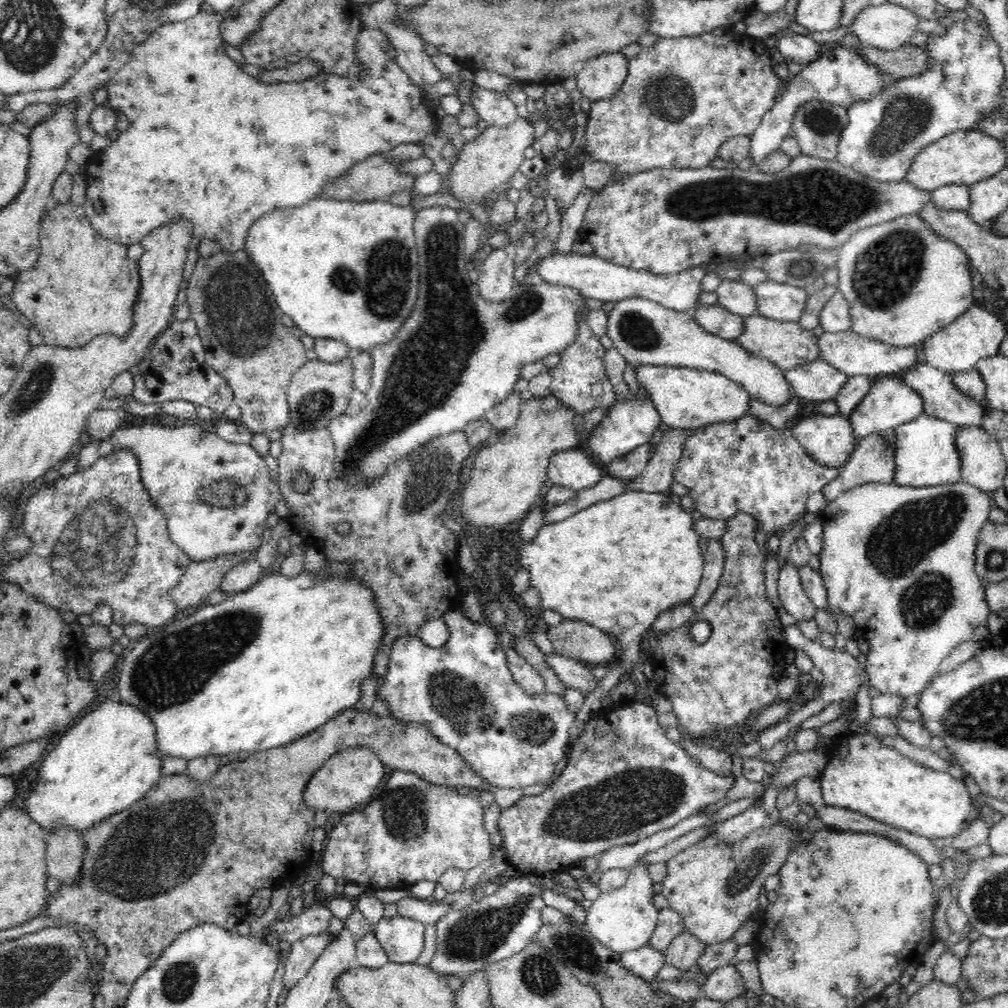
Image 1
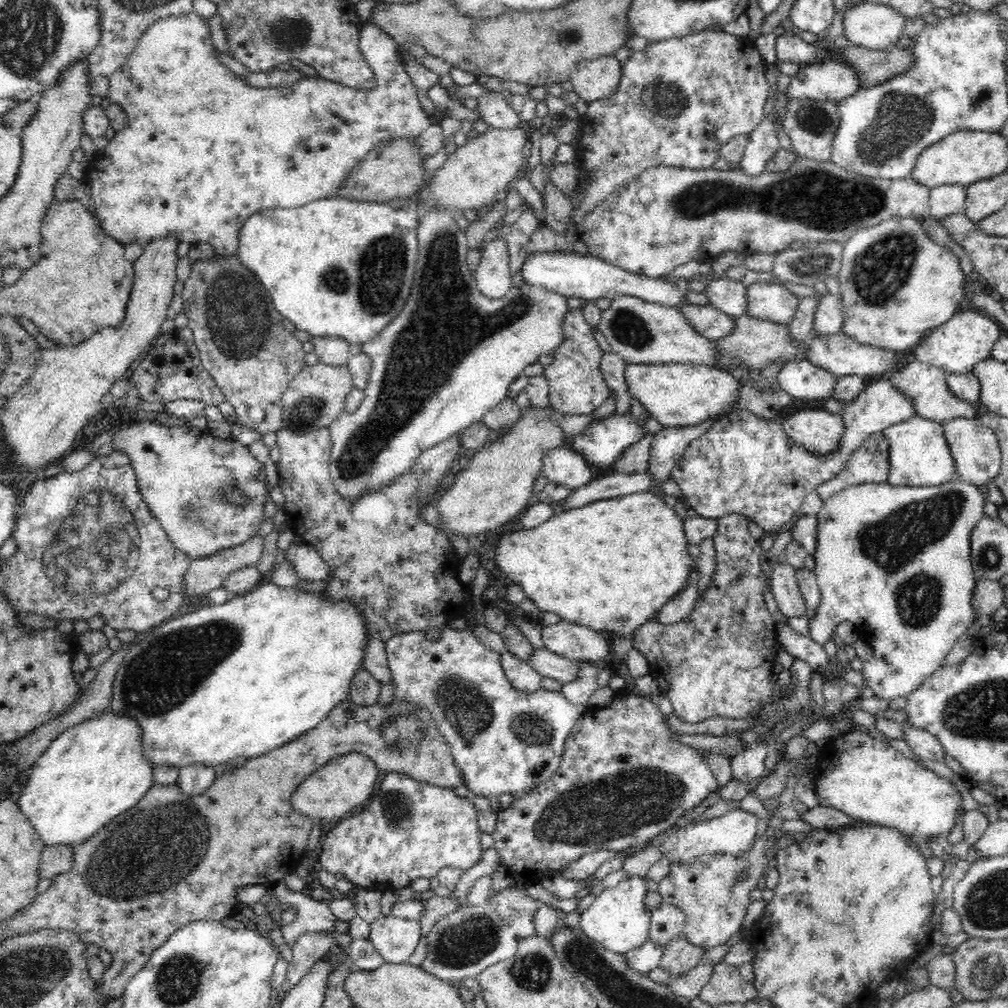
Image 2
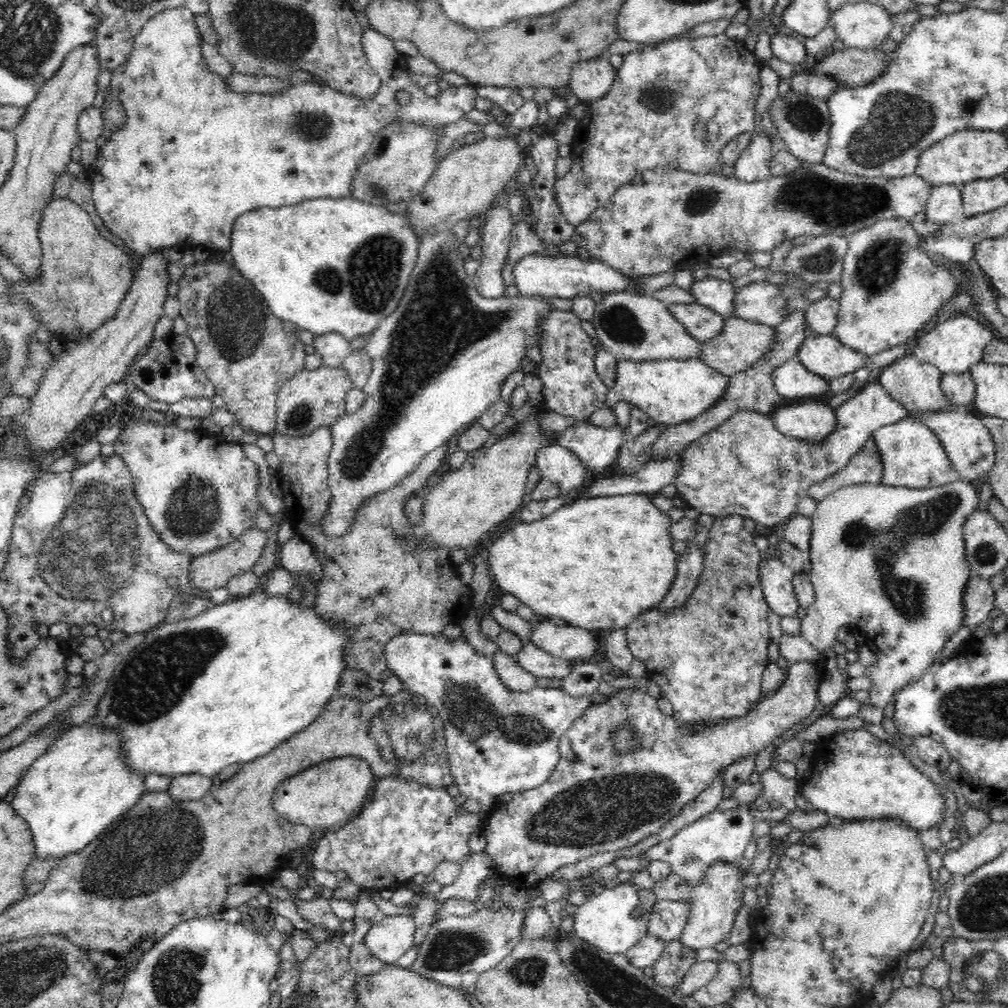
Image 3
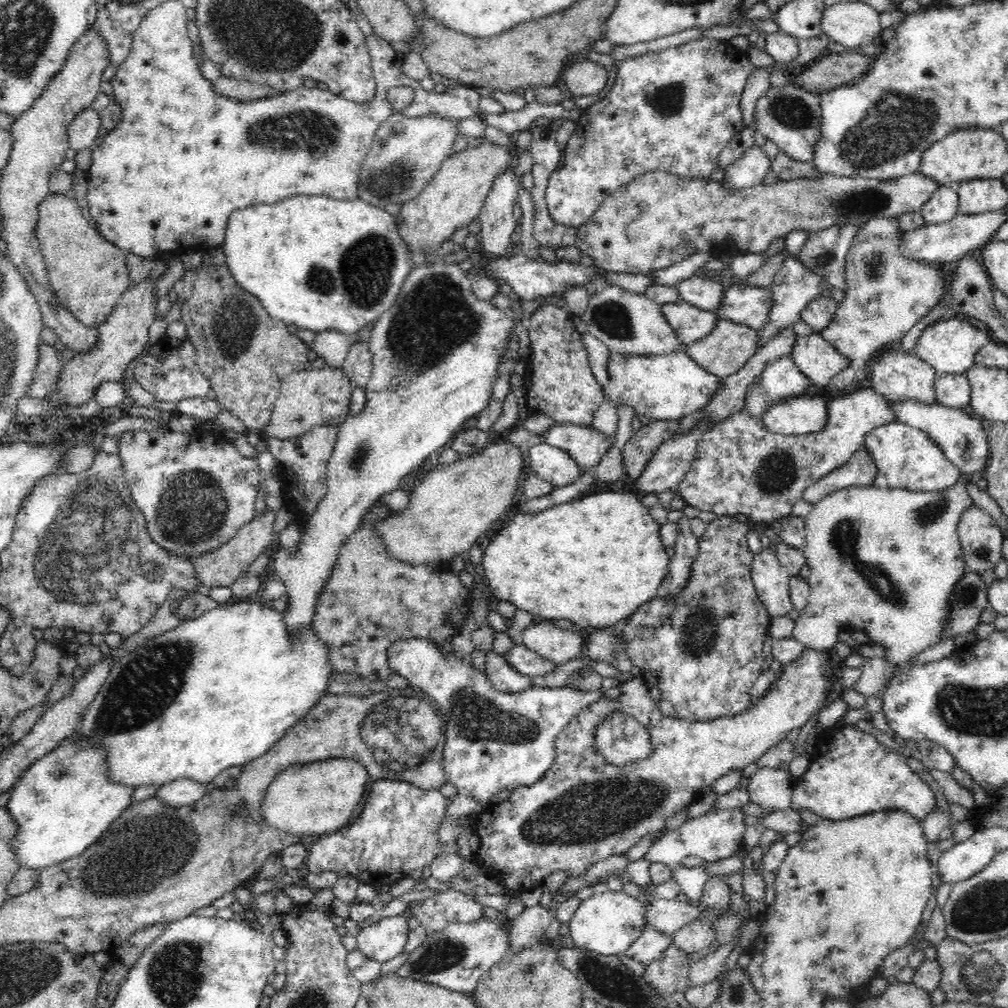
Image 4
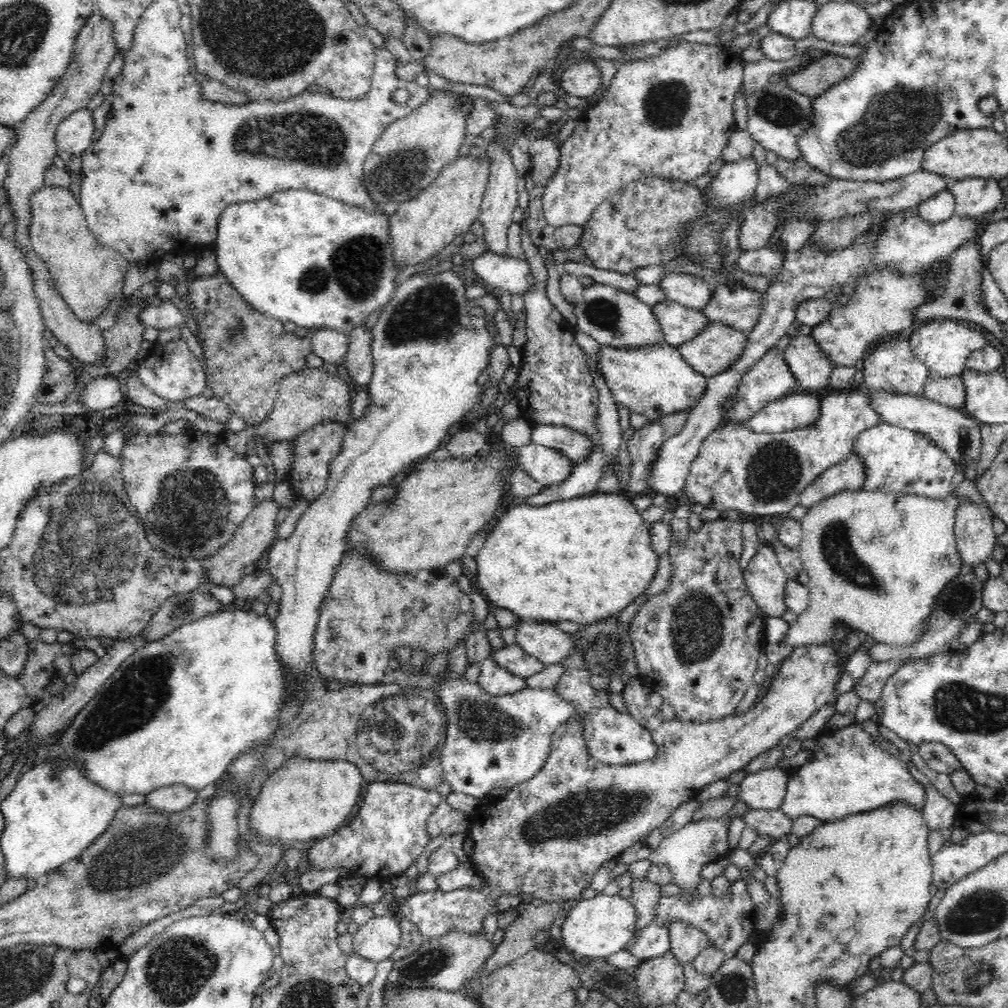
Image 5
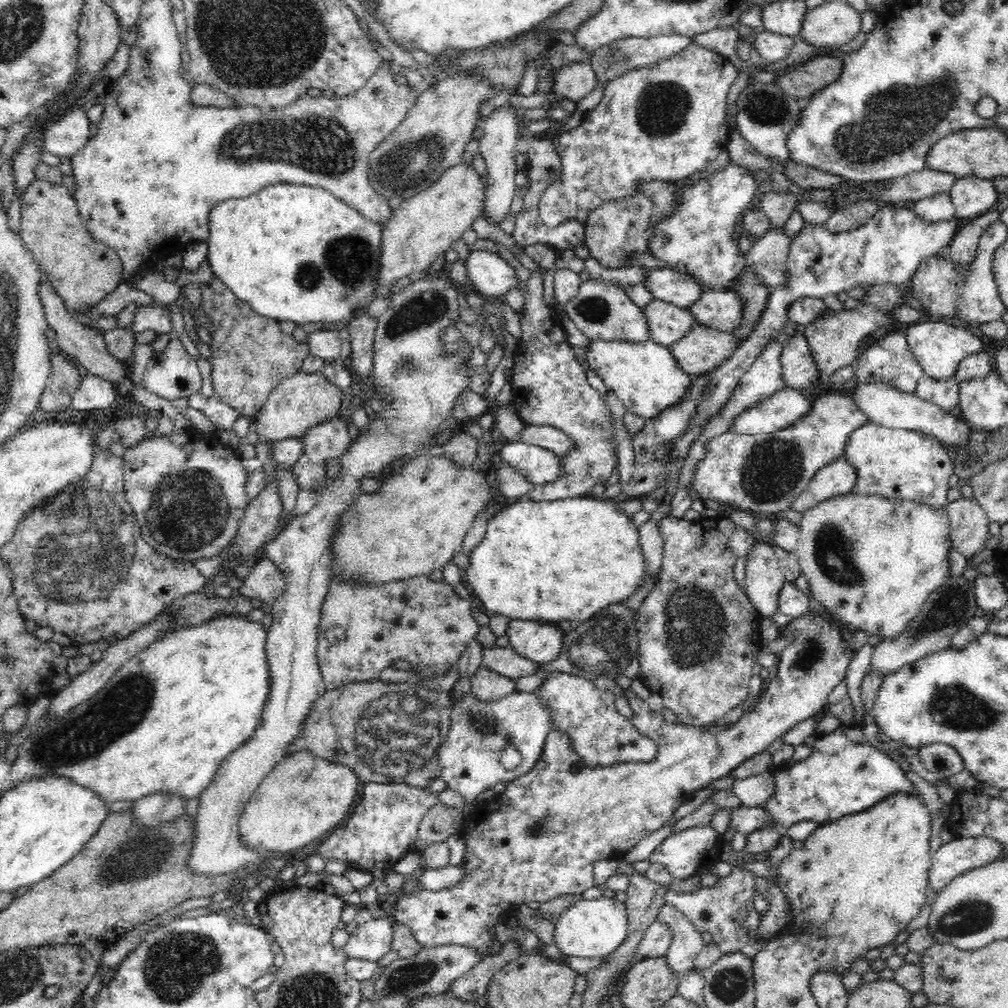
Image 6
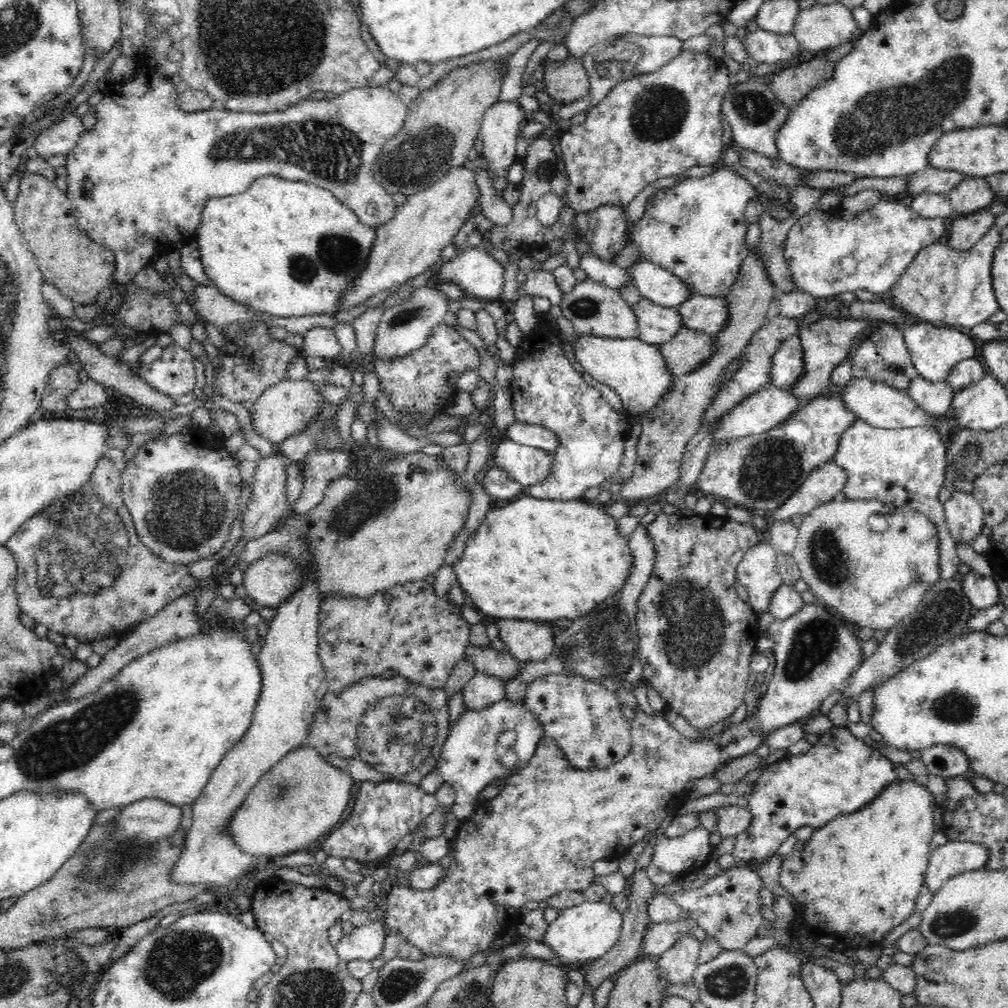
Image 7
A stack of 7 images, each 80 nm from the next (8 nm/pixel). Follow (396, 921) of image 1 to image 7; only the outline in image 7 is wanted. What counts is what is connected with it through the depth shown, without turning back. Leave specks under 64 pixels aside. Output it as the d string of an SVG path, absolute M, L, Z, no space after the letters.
M370 920L345 934L335 945L335 949L338 956L346 961L371 961L383 951L387 934L383 920Z

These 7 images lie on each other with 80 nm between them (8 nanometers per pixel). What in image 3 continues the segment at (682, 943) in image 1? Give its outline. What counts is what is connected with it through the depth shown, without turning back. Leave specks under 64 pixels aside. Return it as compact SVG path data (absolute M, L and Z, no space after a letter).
M679 940L665 942L661 957L651 966L653 979L660 986L675 990L696 962L695 950L686 948Z

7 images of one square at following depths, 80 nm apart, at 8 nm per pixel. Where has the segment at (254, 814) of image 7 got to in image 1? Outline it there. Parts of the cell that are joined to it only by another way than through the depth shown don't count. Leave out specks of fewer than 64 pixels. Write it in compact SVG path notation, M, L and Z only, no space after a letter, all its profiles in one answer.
M354 746L337 752L317 770L306 785L303 802L315 812L346 814L369 803L380 791L384 763L365 746Z

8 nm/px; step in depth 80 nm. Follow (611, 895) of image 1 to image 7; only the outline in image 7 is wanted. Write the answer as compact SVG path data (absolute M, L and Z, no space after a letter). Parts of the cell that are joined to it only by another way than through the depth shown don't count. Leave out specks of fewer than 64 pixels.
M586 901L559 911L559 915L547 927L543 943L553 949L561 965L579 966L582 962L593 962L606 954L619 939L623 916L612 903Z

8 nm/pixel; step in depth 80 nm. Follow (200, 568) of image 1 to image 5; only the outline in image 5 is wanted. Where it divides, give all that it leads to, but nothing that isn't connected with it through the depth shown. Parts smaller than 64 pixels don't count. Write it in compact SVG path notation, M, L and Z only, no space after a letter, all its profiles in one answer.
M273 497L256 503L250 514L236 529L232 540L229 540L214 556L202 560L202 568L205 570L207 581L212 582L213 585L234 589L243 580L245 566L264 561L269 546L277 538L276 516L280 508Z

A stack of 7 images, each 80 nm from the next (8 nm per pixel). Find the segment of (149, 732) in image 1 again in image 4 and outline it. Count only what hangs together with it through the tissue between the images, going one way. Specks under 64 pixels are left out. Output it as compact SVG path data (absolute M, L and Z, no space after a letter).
M66 738L58 747L41 759L33 762L20 776L11 790L11 797L6 804L8 812L15 818L17 831L10 841L12 851L19 862L19 868L41 870L52 864L60 864L70 858L83 854L89 846L93 846L106 829L134 801L134 786L124 786L112 782L107 776L105 750L90 746L89 742L75 738Z

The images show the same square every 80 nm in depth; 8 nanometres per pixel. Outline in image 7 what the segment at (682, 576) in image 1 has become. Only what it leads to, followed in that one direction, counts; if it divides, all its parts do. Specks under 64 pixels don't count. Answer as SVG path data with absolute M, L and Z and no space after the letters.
M520 496L518 499L511 500L506 506L490 509L477 528L477 531L470 535L465 542L465 549L458 563L452 565L458 584L468 599L468 602L476 610L480 610L485 615L497 617L499 619L519 619L522 621L556 621L560 619L576 620L592 612L592 608L602 602L604 598L612 596L614 592L618 593L626 584L624 580L630 578L630 572L633 567L632 551L629 547L629 535L622 537L618 531L618 523L612 517L609 517L607 505L599 505L596 501L586 501L574 499L568 501L555 501L548 499L539 499L531 496Z

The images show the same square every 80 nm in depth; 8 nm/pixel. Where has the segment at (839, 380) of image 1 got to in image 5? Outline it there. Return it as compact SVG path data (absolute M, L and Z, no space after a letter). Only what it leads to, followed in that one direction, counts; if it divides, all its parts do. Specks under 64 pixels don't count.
M772 347L764 353L764 356L741 379L734 402L723 414L722 421L731 420L731 422L743 422L748 420L752 415L760 411L761 408L764 408L768 402L792 393L796 387L797 382L792 372L790 372L790 366L786 364L782 352L778 351L776 347Z

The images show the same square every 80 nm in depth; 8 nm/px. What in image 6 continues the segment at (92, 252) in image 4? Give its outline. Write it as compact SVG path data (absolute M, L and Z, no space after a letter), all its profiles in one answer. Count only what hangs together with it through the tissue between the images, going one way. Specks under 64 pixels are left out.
M36 179L31 182L21 194L20 238L26 248L33 254L39 269L54 290L63 298L68 308L85 314L85 312L98 304L110 291L113 291L123 280L122 261L114 249L94 241L86 231L86 227L79 217L76 201L63 184Z

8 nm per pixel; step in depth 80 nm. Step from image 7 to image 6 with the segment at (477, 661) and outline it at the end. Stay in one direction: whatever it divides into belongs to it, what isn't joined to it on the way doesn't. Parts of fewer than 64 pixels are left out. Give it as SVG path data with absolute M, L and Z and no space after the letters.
M494 647L484 649L481 667L489 668L506 678L522 678L537 672L537 663L516 653L512 647Z

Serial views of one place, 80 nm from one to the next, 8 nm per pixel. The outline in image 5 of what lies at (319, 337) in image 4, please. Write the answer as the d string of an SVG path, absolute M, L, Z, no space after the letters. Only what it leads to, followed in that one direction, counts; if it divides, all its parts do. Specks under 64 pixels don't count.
M334 329L314 330L310 334L311 349L324 362L342 365L343 358L349 349L349 338L346 334Z

